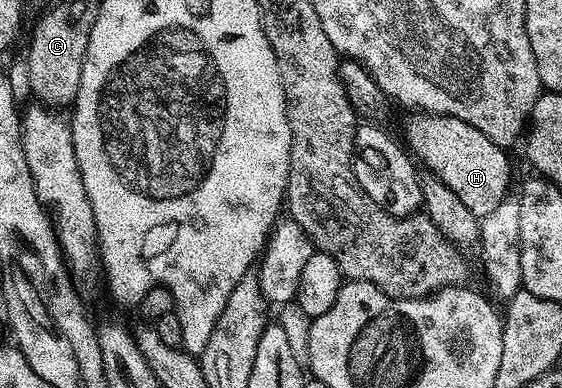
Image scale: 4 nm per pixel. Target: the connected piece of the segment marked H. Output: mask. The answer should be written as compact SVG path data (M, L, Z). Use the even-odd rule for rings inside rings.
M413 114L405 124L405 140L408 151L418 161L425 163L424 167L434 172L445 185L463 201L463 206L471 210L478 218L491 214L499 202L510 195L509 192L509 155L483 130L475 130L467 122L450 116L430 116L428 114Z

